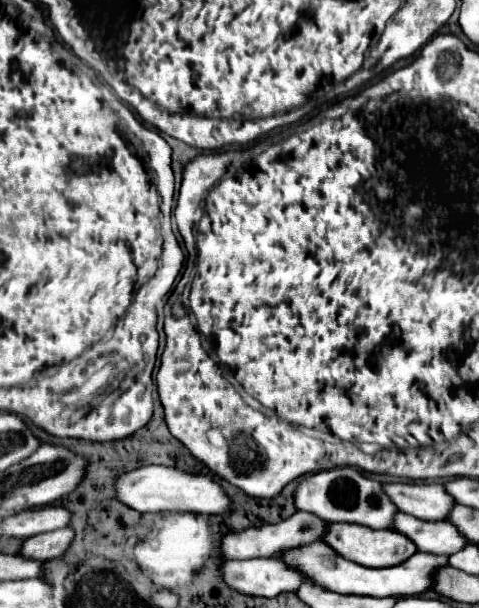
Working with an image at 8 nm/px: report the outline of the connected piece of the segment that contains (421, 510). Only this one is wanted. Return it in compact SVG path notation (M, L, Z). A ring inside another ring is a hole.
M387 483L385 493L393 499L399 511L413 515L417 519L445 519L455 507L453 497L445 491L441 483L431 485L411 485L411 483Z

